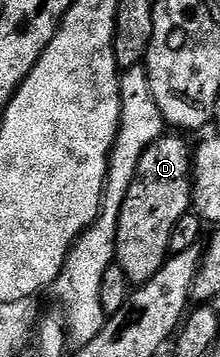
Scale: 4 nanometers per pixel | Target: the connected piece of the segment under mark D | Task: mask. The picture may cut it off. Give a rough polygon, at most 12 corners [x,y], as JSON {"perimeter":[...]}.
{"perimeter":[[183,135],[142,154],[118,214],[129,285],[168,261],[189,215],[194,152]]}

